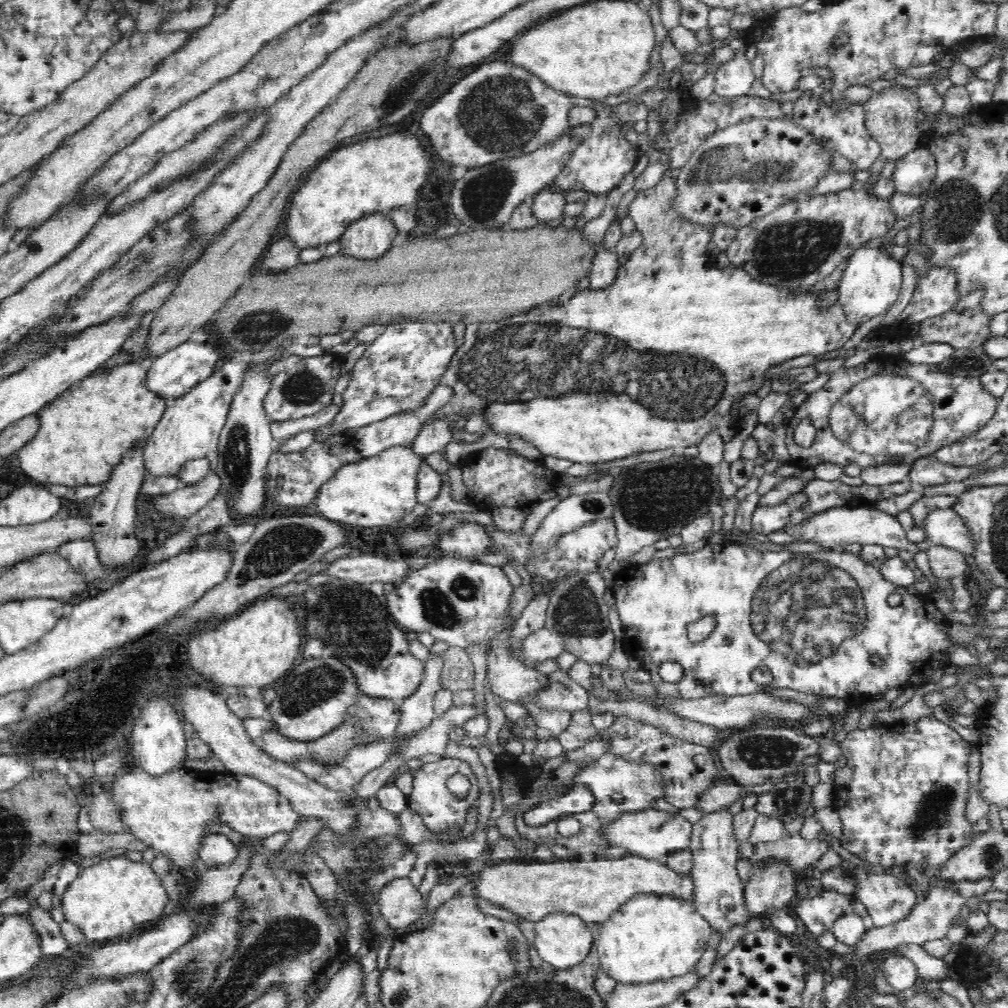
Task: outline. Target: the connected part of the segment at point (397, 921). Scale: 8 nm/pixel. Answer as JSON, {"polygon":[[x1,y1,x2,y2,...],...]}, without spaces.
{"polygon":[[408,877,396,878,379,891,381,915,392,930,409,931,412,922,418,922,426,914,428,902]]}

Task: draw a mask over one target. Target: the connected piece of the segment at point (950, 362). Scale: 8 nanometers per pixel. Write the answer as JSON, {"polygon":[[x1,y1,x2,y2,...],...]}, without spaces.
{"polygon":[[955,349,949,359,940,362,940,368,960,376,981,377,986,372,996,371,994,359,984,351,978,349]]}

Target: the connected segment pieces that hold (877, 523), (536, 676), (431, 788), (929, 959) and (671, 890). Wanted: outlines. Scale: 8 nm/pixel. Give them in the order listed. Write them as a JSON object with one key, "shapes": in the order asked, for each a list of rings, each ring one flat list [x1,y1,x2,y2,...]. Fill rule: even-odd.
{"shapes":[[[848,503,838,505,805,521,804,525,794,527,792,523,789,523,783,531,797,539,800,538,800,542,814,542,824,548,844,548,853,543,876,544,886,548,907,550,913,554,919,552,926,554,926,549,931,545,929,541,912,543,907,538,907,533,904,532,896,515,888,514,888,512,870,505,853,506]],[[437,558,434,562,428,562,426,566,414,570,410,576,402,580,400,586,395,586,390,594,386,594,386,610,395,620,398,628,406,628,412,632,429,632,435,640,445,642,449,647,474,648,474,646,486,646,486,676,485,680,492,692,499,699,510,700,520,704,528,710,534,720,534,730,537,738,547,739,557,737,570,724,573,713,566,709,554,709,542,707,538,703,537,696,542,690,546,690,550,684,550,675,538,672,524,657,516,656,512,646,512,634,516,622,510,618,510,604,515,587,510,584,506,572,501,566,482,564,476,561,460,558]],[[444,754,440,760,422,764,419,770,414,770,412,773,413,791,408,796,409,808,419,814,428,830,431,830,432,834,442,834,450,832,450,828,454,828,454,826,463,828,468,816,472,814,470,808,479,806,480,796,482,796,478,776,470,768,470,762,460,760,460,758,450,758],[458,772,467,776,471,782,471,789,467,792,466,797,460,799,446,786,447,779]],[[922,945,900,946,891,952,908,956,918,968,920,981,937,981,946,979,946,963,941,958,932,957]],[[626,855,617,859,585,859,568,858,566,860,554,860,552,862,507,862,502,860,500,864,487,865,477,874,478,895,486,898,494,904,514,912,519,917,530,921,532,924,542,920,548,914,574,914,586,923,603,923,615,910,625,905,632,897,638,894,644,895,671,895,677,899,692,901,696,885,691,873,680,874,672,870,664,861,642,858,638,855]]]}

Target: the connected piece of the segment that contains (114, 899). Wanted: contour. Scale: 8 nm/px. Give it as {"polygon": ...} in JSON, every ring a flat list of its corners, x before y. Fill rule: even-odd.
{"polygon":[[114,853,100,857,92,866,79,872,79,875,67,886,63,894,62,910,65,920,78,926,87,941,112,940,112,938,119,938,122,934,131,933,144,922,161,919,162,912,168,904,166,892,168,892,168,888,164,887,162,879,154,872,152,865,144,862,138,855]]}

